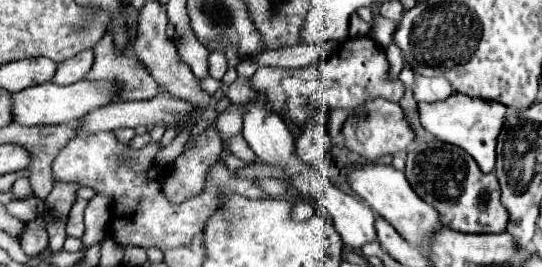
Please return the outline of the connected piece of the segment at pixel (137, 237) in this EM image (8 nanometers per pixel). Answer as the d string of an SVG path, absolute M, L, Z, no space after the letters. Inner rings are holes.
M111 131L79 135L69 141L53 161L53 179L55 181L79 181L81 185L97 189L101 195L111 195L115 199L111 237L115 243L123 247L157 247L161 251L175 249L179 245L187 245L195 233L203 231L205 221L215 211L215 205L221 203L223 195L245 195L249 199L267 197L255 181L239 179L225 165L213 165L205 189L201 195L183 201L181 205L173 205L163 195L161 173L155 169L155 155L159 151L159 143L149 143L143 149L129 149L115 139ZM121 159L129 159L131 163L121 163Z

